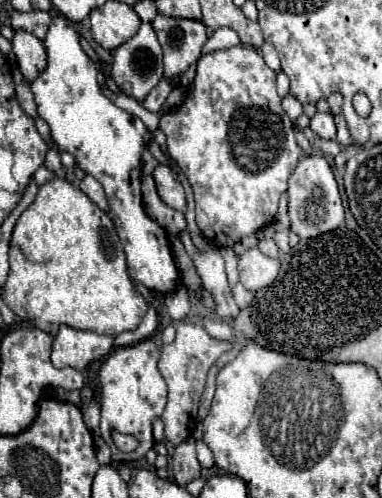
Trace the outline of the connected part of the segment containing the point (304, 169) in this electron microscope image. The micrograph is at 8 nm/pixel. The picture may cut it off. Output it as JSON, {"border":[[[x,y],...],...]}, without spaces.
{"border":[[[321,153],[303,155],[297,161],[297,165],[289,177],[287,197],[289,197],[291,231],[295,235],[299,235],[299,239],[309,239],[309,237],[333,231],[345,221],[343,203],[341,203],[341,195],[339,195],[339,187],[337,187],[333,169]]]}

